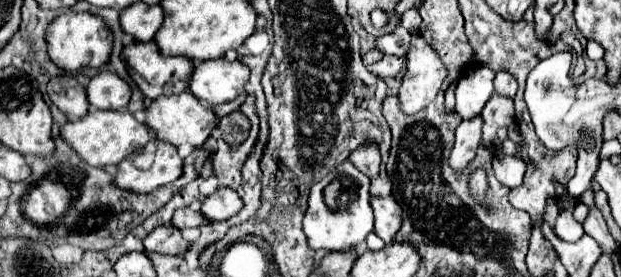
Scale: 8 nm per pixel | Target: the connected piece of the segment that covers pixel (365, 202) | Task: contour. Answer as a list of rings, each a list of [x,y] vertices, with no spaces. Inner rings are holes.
[[[345,159],[341,165],[337,165],[335,173],[329,173],[325,175],[319,183],[315,183],[311,187],[311,193],[309,193],[309,209],[305,213],[305,219],[303,219],[303,227],[305,227],[305,235],[309,239],[309,247],[313,251],[319,251],[319,249],[325,249],[325,251],[347,251],[347,249],[355,249],[359,247],[367,233],[373,231],[373,209],[371,209],[371,203],[369,203],[369,187],[371,187],[371,181],[367,175],[363,175],[349,159]],[[339,175],[351,175],[351,179],[357,183],[357,191],[355,191],[355,199],[349,203],[347,209],[343,211],[333,211],[327,207],[325,199],[323,199],[323,189]]]

